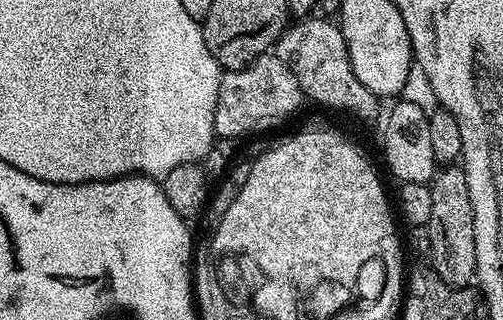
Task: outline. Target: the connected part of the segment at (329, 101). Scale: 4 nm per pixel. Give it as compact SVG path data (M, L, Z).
M315 16L288 24L273 46L274 56L280 57L289 67L289 71L293 71L304 98L311 100L312 97L319 105L352 113L363 121L369 120L378 111L380 98L371 93L369 87L365 87L365 83L357 79L357 75L353 75L349 51L345 47L343 32L339 30L338 24L334 20Z

